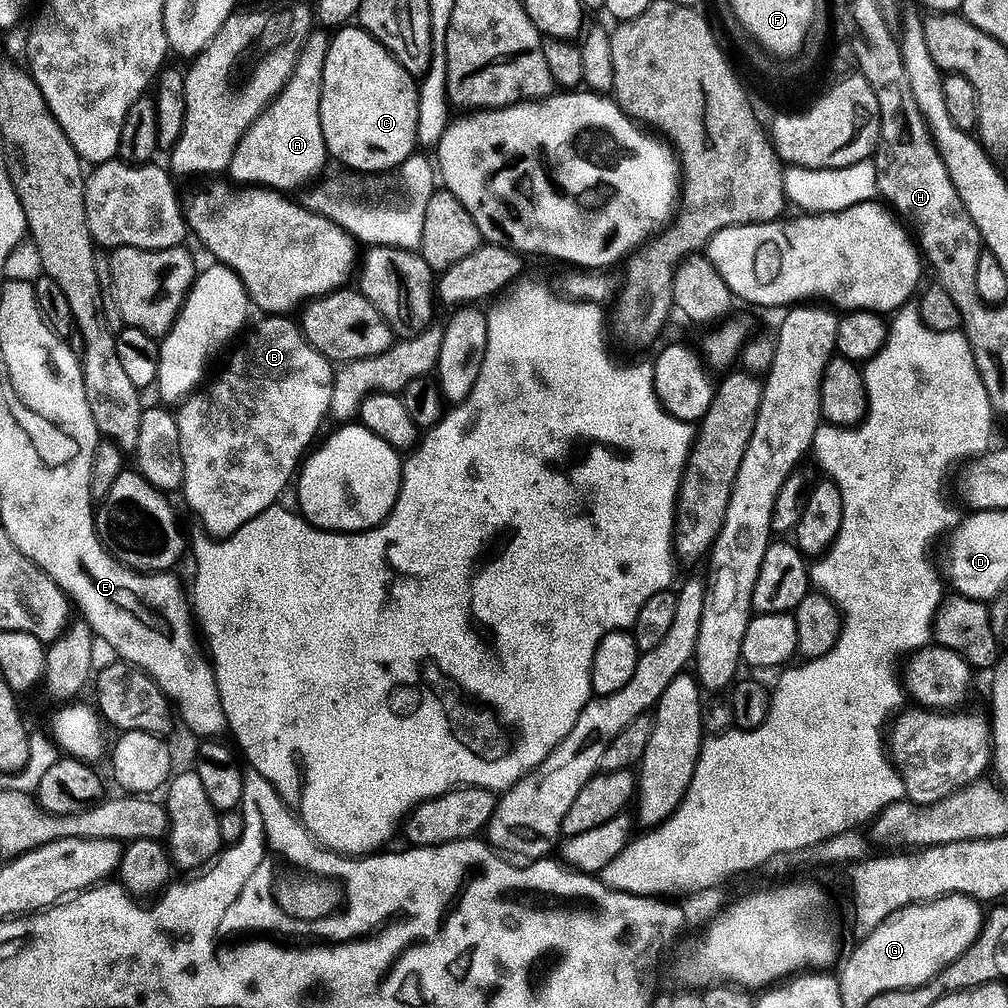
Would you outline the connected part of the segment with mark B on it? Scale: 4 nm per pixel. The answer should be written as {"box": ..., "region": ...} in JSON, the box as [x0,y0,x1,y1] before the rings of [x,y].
{"box":[175,316,334,540],"region":[[[268,316],[250,332],[243,337],[244,345],[233,354],[228,369],[212,385],[193,392],[175,413],[184,459],[182,496],[188,499],[193,514],[200,516],[203,531],[217,540],[227,540],[267,508],[277,507],[276,499],[287,488],[289,491],[302,461],[317,443],[316,435],[324,419],[329,419],[334,394],[334,364],[310,346],[297,321]]]}

